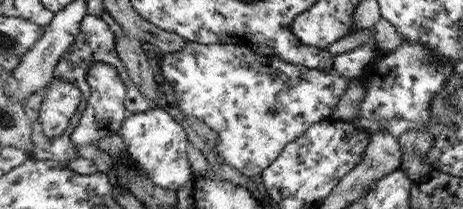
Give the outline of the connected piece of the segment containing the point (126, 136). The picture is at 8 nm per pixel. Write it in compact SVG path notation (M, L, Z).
M159 107L145 113L132 113L123 124L120 134L137 165L146 169L146 175L156 185L179 191L180 187L194 179L193 167L187 155L187 131L173 115L169 115L169 111Z

